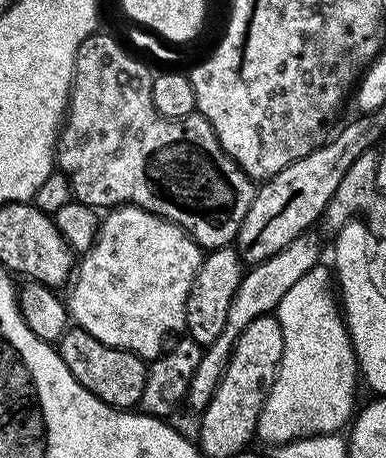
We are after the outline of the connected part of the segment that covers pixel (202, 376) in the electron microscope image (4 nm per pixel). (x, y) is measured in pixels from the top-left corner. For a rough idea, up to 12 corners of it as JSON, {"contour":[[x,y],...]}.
{"contour":[[311,234],[250,267],[204,349],[188,407],[202,413],[232,348],[320,263]]}

